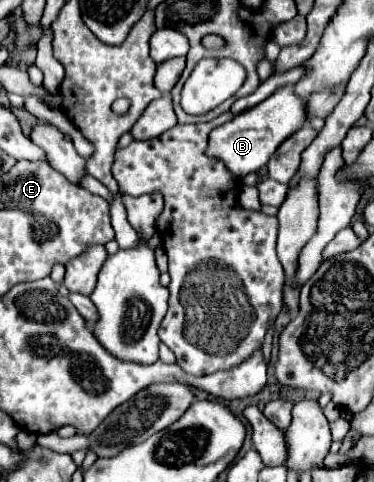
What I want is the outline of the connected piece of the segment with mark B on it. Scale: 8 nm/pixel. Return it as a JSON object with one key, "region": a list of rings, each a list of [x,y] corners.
{"region":[[[284,86],[276,90],[270,98],[264,102],[244,110],[242,114],[234,116],[230,122],[214,128],[210,132],[206,156],[222,160],[226,170],[236,178],[242,180],[250,172],[258,172],[262,166],[268,164],[274,150],[298,128],[302,128],[306,122],[306,102],[298,96],[294,96],[294,86]]]}

